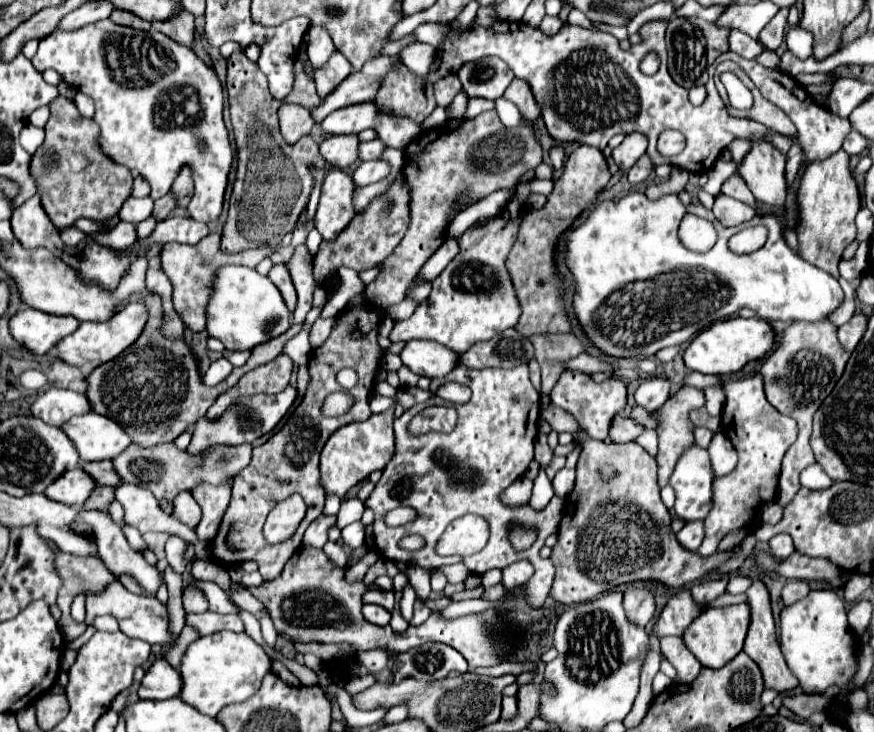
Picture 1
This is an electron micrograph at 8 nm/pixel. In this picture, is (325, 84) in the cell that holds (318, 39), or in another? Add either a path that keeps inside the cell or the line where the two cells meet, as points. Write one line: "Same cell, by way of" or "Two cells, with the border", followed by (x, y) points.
Two cells, with the border (316, 70), (326, 66), (327, 61), (331, 58), (331, 55), (334, 55), (334, 52), (336, 50)

